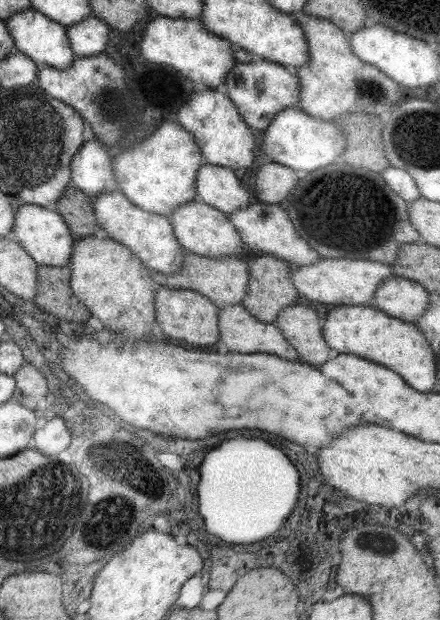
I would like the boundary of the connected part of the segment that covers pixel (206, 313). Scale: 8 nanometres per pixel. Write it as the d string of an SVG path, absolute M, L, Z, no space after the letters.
M156 286L154 299L156 321L166 335L190 345L214 345L219 341L217 315L220 309L206 297L190 290Z

